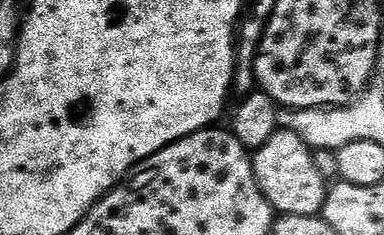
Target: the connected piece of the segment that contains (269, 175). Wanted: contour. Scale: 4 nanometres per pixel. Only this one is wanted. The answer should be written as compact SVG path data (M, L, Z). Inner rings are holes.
M279 129L275 135L268 137L268 145L253 152L254 176L260 185L260 193L273 205L278 215L295 215L308 217L321 215L326 200L328 182L318 168L315 152L307 147L296 133Z

